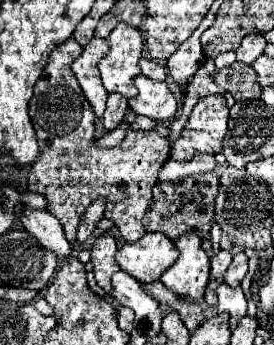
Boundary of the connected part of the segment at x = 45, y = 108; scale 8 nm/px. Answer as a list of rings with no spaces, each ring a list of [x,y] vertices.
[[[69,38],[63,44],[59,44],[51,52],[41,78],[35,84],[35,92],[29,102],[29,116],[31,116],[33,128],[37,132],[39,156],[37,156],[35,164],[31,166],[27,190],[45,196],[47,210],[61,222],[63,230],[77,230],[79,218],[83,216],[85,208],[95,198],[103,196],[103,198],[107,198],[107,208],[105,208],[107,220],[111,220],[119,230],[129,230],[129,232],[121,232],[125,242],[135,242],[145,234],[141,220],[143,220],[143,214],[147,212],[147,206],[151,204],[151,188],[157,184],[159,170],[171,152],[169,128],[167,128],[167,124],[157,124],[153,130],[127,128],[127,134],[125,134],[121,146],[111,148],[111,150],[95,146],[95,136],[93,136],[95,116],[93,116],[93,110],[85,98],[79,82],[75,80],[75,74],[71,72],[71,62],[81,54],[81,50],[83,48],[77,44],[75,38]]]

